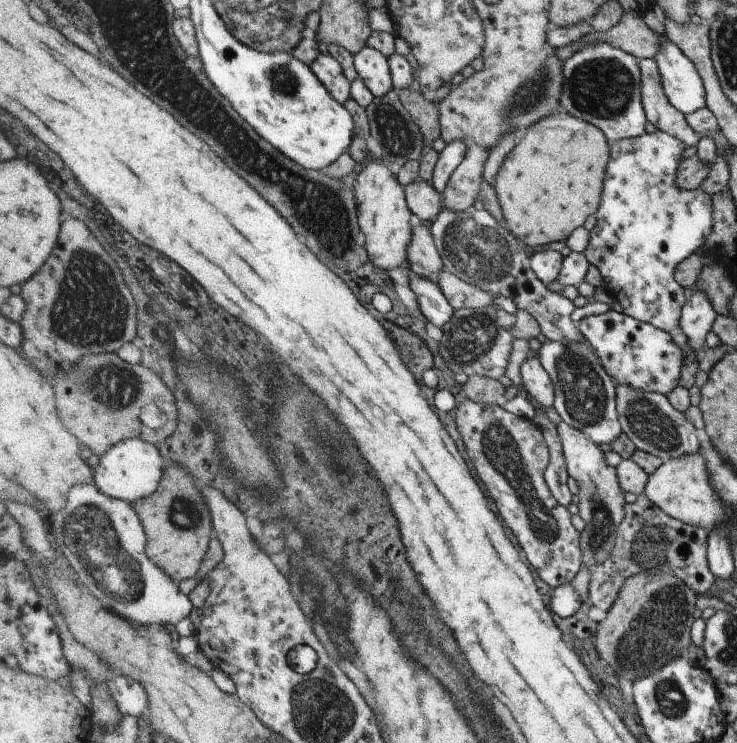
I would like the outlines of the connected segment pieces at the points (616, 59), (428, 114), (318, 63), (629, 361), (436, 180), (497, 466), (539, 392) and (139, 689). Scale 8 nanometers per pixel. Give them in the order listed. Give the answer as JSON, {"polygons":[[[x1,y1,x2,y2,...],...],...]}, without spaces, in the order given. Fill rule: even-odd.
{"polygons":[[[605,41,589,43,564,61,566,84,561,108,585,118,603,129,609,140,641,136,647,130,646,109,642,101,640,59]],[[398,89,397,91,406,109,422,130,427,147,430,149,433,140,442,138,439,104,431,101,429,95,420,90]],[[330,53,320,54,310,69,319,77,341,104,352,96,352,82,346,77,342,64]],[[612,309,585,317,577,325,615,382,664,395,671,394,679,386,686,353,675,344,673,333]],[[461,138,447,140,445,148,440,153,431,182,439,192,445,192,450,178,466,157,467,149,467,143]],[[466,398,465,402,457,408,456,418,459,422,461,436,467,446,469,460,473,462,477,476,483,480,491,498,497,502,503,522,517,536,517,542,527,552,531,566,551,588,556,589,562,584,571,582,581,570,582,532,573,526,571,512,555,498,546,481,546,470,550,467,552,456,542,428,535,420,515,416,502,404,476,403,469,398]],[[528,358,522,366,526,390,542,406,554,406,556,390,554,379,538,358]],[[117,676,109,688,123,716,141,716,149,708,149,694,143,684,133,678]]]}

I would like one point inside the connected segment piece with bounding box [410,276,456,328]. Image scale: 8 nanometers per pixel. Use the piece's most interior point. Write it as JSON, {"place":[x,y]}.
{"place":[434,304]}

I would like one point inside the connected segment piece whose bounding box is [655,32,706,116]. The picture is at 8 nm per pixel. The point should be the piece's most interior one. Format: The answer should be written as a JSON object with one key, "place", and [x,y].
{"place":[683,84]}

